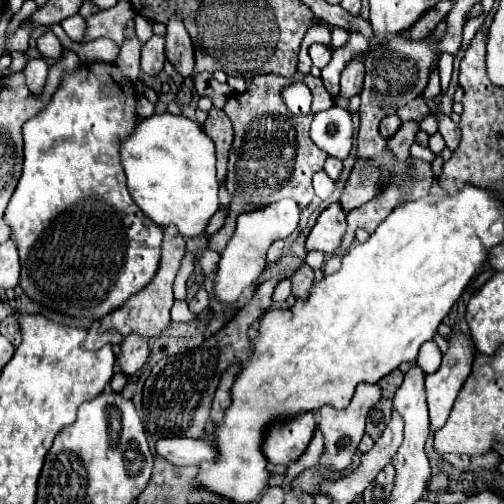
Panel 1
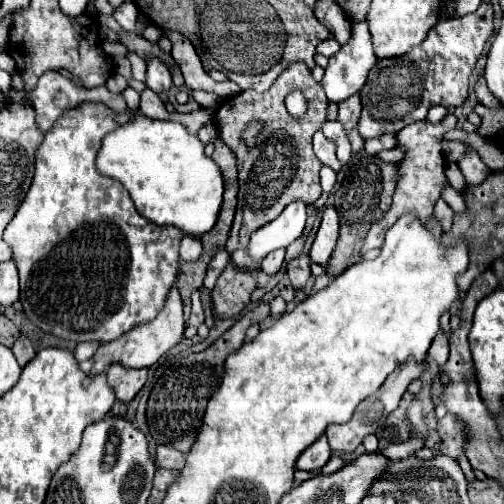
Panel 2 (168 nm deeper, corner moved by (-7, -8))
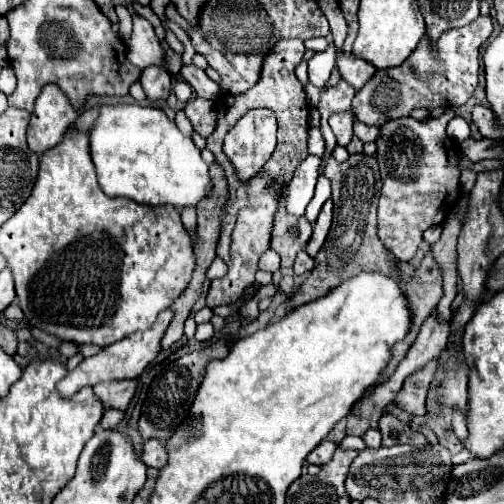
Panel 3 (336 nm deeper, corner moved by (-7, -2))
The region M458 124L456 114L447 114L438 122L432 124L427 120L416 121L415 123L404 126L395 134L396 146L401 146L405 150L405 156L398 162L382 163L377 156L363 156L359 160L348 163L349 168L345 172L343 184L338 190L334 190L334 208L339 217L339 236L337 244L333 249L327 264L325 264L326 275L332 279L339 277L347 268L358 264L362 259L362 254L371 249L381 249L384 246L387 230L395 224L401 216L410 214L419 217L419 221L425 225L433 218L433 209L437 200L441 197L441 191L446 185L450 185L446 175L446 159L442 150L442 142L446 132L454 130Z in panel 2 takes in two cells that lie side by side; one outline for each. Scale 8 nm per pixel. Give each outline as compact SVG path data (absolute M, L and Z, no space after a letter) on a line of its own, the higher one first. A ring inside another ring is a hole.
M451 113L447 114L438 124L432 124L427 120L416 121L404 126L395 134L396 146L401 146L405 150L405 156L395 162L396 186L392 204L390 204L385 215L370 226L362 248L363 252L375 248L381 249L384 246L387 230L405 214L418 216L419 221L425 225L433 218L433 209L437 200L441 197L441 191L446 185L450 185L450 182L447 181L447 162L442 150L442 142L444 142L446 132L454 130L457 124L458 116Z
M363 156L348 163L343 184L334 190L334 208L339 217L339 236L327 264L326 275L332 279L339 277L347 268L358 264L362 259L362 248L370 226L385 215L396 186L396 166L393 163L382 163L377 156Z

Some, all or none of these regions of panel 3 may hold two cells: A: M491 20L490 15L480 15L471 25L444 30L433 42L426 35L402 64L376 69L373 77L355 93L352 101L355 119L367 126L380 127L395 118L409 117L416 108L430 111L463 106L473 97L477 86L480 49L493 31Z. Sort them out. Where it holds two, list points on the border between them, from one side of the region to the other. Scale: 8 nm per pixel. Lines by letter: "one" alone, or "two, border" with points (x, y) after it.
A: one

